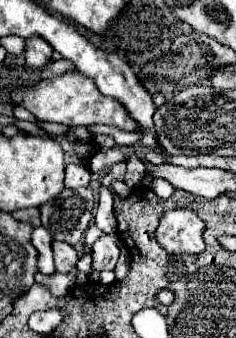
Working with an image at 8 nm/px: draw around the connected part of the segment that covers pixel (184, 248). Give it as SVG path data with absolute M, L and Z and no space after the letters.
M170 210L160 218L156 238L168 254L200 254L204 252L204 222L190 210Z

